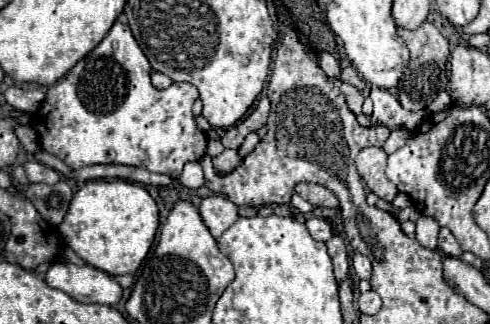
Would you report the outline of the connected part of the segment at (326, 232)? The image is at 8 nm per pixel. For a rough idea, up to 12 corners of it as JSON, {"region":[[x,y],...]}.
{"region":[[315,216],[307,218],[309,234],[327,242],[333,236],[331,224]]}

